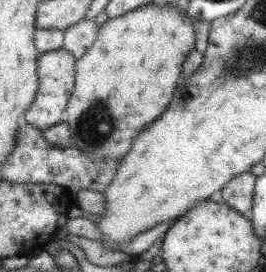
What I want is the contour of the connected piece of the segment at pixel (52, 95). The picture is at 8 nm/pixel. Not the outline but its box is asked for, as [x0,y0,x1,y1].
[24,48,76,131]

